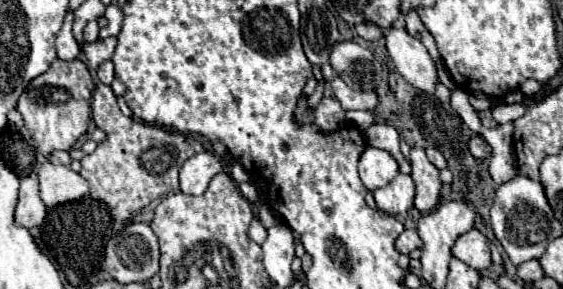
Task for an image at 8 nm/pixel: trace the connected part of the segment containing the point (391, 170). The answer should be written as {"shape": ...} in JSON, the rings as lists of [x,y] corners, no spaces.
{"shape":[[[367,146],[359,158],[359,176],[367,190],[387,186],[399,172],[399,164],[391,152]]]}

